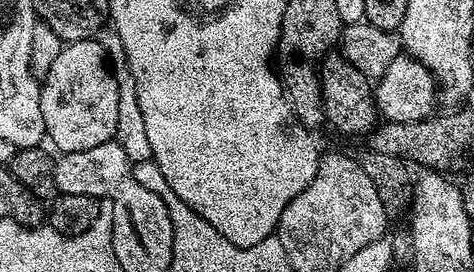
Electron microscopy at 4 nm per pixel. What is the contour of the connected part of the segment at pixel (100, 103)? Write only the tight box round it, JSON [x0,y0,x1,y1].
[40,39,119,153]

